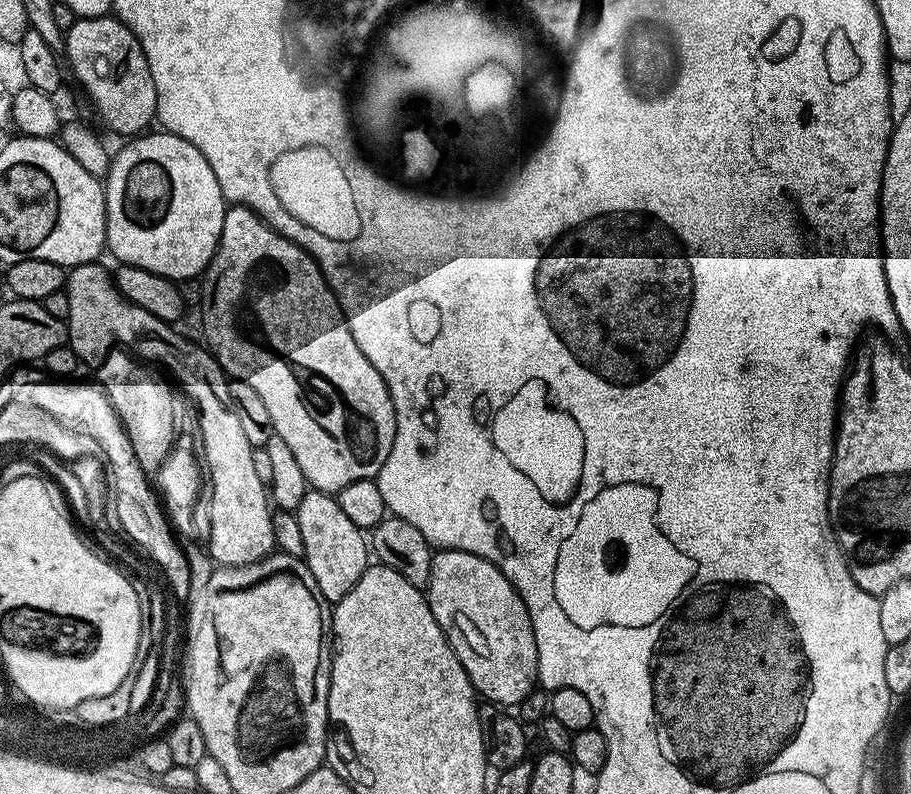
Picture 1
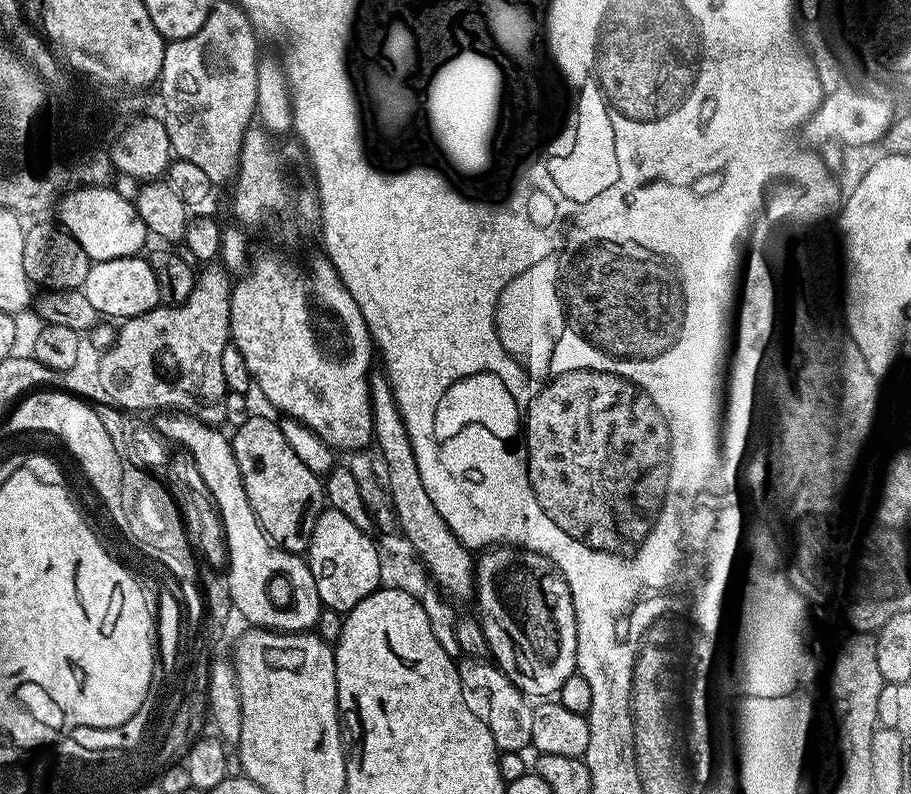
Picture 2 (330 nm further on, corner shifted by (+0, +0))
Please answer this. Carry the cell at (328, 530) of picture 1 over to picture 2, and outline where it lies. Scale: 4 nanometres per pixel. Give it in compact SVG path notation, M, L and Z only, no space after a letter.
M328 506L320 513L314 526L312 541L306 553L310 574L314 574L314 586L318 586L318 598L325 608L346 614L362 598L381 587L379 564L382 561L377 541L367 531L359 528L338 509Z

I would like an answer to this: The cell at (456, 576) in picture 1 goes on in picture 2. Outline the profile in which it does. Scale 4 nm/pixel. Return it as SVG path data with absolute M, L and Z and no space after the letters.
M373 375L370 387L372 389L374 444L375 447L380 447L379 459L384 459L384 464L388 467L386 487L392 494L393 506L395 506L399 518L399 527L413 543L420 562L428 569L437 589L442 590L445 597L453 596L456 600L471 601L476 586L473 553L464 547L464 543L456 536L455 531L440 516L438 506L434 506L430 494L426 494L426 486L422 486L422 474L418 474L414 446L410 444L410 434L406 430L406 422L398 410L398 402L387 375Z

